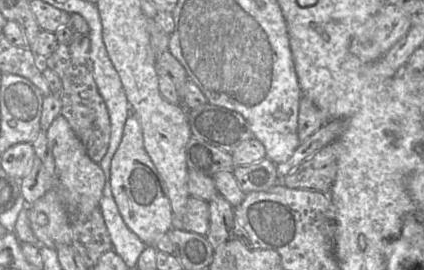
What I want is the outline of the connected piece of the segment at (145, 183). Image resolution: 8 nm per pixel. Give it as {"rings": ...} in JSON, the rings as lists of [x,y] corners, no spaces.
{"rings":[[[130,115],[125,122],[121,142],[111,161],[109,181],[112,195],[124,222],[146,246],[154,246],[160,237],[167,235],[173,228],[173,212],[168,190],[144,149],[142,129],[134,116]]]}

